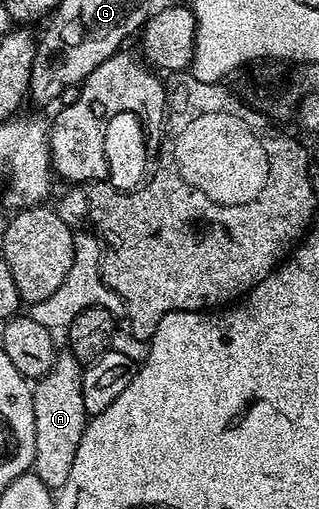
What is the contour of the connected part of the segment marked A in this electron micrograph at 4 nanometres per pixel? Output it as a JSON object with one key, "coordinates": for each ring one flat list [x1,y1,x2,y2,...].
{"coordinates":[[63,349,55,356,55,363,42,378,34,384,33,429,35,430,34,475,45,486,58,489,69,481,69,469,73,469,73,457,77,457,77,445,81,445,81,433,87,428,88,414,85,397,81,397,83,367]]}

